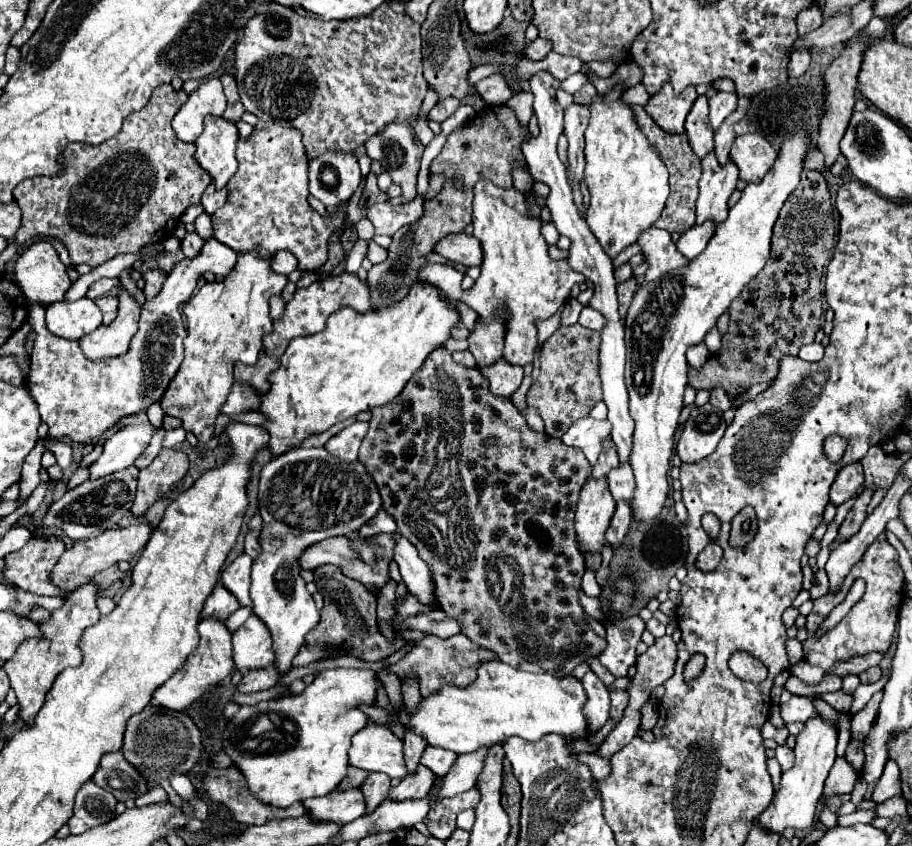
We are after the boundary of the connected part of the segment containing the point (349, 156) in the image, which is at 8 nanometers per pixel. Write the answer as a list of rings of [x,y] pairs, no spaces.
[[[325,151],[309,161],[309,193],[321,203],[347,203],[359,181],[355,153]]]

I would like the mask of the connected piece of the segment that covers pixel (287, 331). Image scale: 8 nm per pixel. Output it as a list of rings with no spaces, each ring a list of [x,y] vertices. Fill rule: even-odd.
[[[341,273],[337,277],[321,279],[321,281],[309,285],[305,289],[297,289],[295,295],[293,295],[293,299],[287,303],[287,307],[283,311],[283,317],[279,317],[279,319],[273,321],[273,333],[263,339],[263,357],[259,357],[259,361],[255,365],[251,365],[251,367],[249,365],[235,365],[235,381],[253,387],[253,391],[259,391],[257,395],[265,395],[269,391],[267,375],[279,367],[279,359],[285,353],[289,341],[295,339],[295,337],[319,333],[325,327],[327,317],[331,313],[339,311],[341,307],[353,307],[359,313],[371,309],[369,287],[365,285],[365,281],[359,281],[357,275]]]

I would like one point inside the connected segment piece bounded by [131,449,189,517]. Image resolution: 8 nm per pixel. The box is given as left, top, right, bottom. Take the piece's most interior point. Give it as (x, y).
(170, 466)

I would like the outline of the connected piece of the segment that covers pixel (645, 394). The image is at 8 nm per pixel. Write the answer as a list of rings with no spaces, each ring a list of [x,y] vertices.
[[[797,127],[793,135],[785,135],[777,163],[761,183],[747,183],[741,199],[729,209],[729,217],[715,227],[705,251],[689,261],[689,265],[669,271],[653,283],[639,283],[625,317],[625,345],[629,347],[625,383],[629,391],[629,409],[635,419],[631,467],[637,481],[631,499],[633,517],[637,521],[655,519],[669,491],[669,461],[673,455],[673,435],[679,413],[683,409],[683,393],[687,387],[685,351],[703,341],[705,333],[715,327],[721,313],[743,287],[765,267],[771,247],[771,229],[779,211],[799,185],[805,161],[805,127]]]

